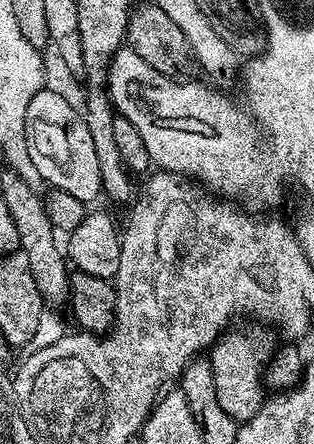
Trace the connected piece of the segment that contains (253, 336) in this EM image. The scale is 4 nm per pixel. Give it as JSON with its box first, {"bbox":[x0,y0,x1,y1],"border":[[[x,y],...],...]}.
{"bbox":[209,330,273,425],"border":[[[224,330],[209,348],[209,358],[213,365],[213,385],[217,388],[217,402],[221,409],[229,413],[236,423],[242,425],[252,419],[263,408],[265,402],[265,368],[271,361],[273,346],[267,335],[259,331]]]}

